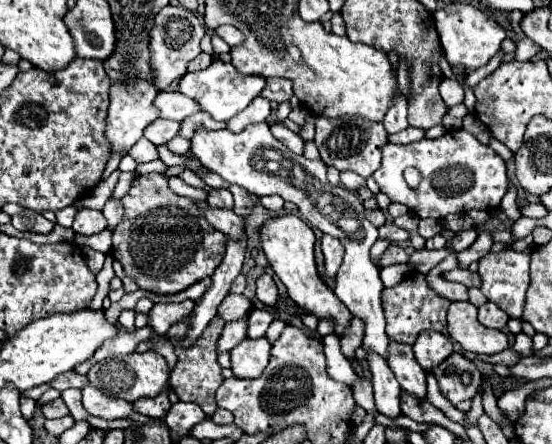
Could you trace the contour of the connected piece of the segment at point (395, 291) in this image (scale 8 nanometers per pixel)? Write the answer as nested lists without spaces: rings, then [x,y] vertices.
[[[410,273],[396,287],[384,289],[382,303],[384,303],[384,317],[386,317],[386,335],[394,341],[414,343],[418,333],[422,333],[426,329],[432,329],[432,331],[444,331],[446,329],[446,309],[450,307],[450,301],[436,295],[426,285],[422,273]]]

